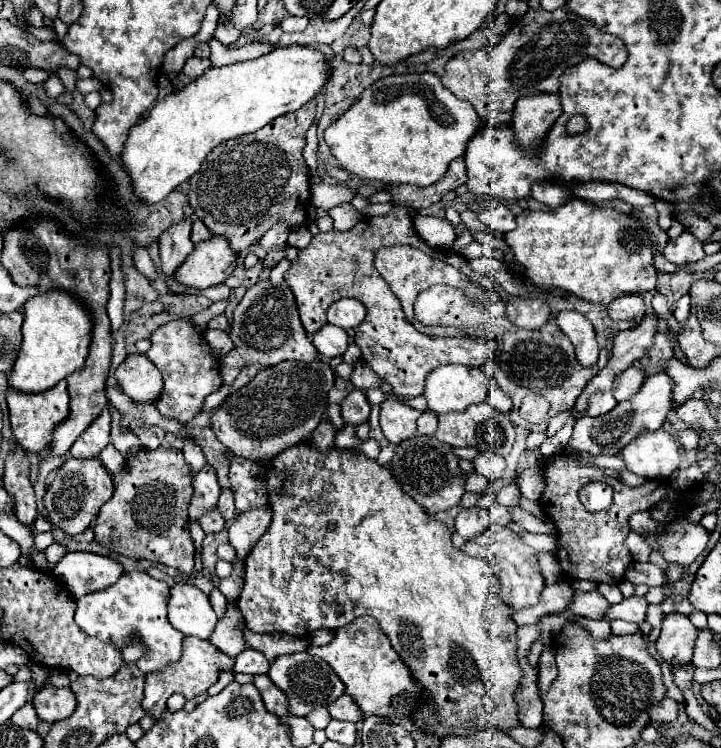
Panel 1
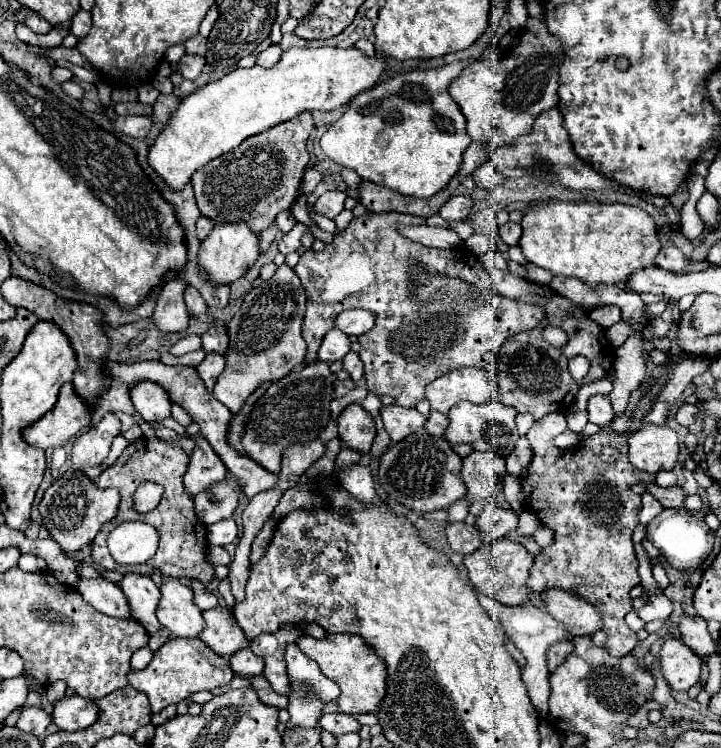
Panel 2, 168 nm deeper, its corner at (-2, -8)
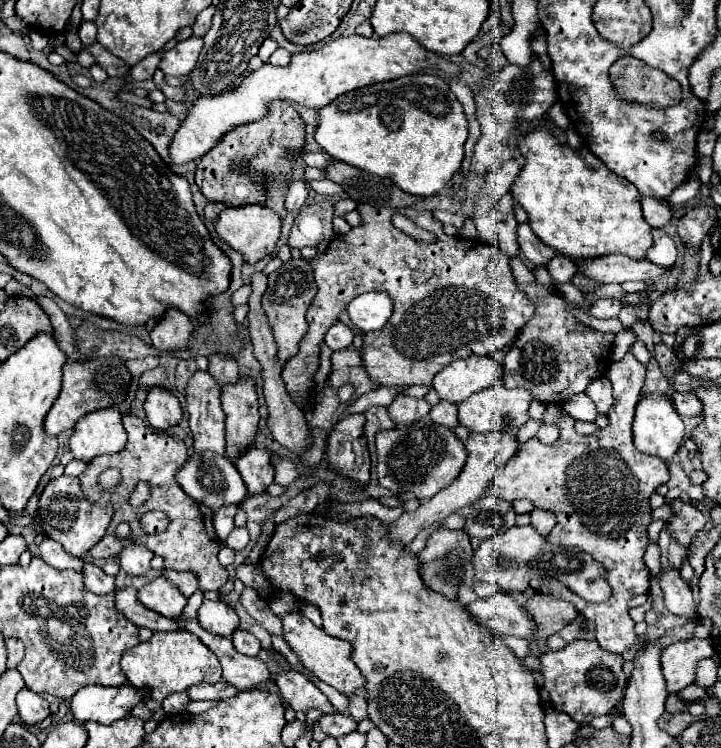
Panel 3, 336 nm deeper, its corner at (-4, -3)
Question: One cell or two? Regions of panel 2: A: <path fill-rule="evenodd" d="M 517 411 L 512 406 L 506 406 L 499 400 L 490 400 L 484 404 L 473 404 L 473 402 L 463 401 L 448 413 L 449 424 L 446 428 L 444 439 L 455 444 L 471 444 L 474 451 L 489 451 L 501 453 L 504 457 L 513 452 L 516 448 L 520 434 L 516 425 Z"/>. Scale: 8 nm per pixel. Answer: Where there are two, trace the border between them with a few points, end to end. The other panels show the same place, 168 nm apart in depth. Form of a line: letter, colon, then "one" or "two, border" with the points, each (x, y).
A: one

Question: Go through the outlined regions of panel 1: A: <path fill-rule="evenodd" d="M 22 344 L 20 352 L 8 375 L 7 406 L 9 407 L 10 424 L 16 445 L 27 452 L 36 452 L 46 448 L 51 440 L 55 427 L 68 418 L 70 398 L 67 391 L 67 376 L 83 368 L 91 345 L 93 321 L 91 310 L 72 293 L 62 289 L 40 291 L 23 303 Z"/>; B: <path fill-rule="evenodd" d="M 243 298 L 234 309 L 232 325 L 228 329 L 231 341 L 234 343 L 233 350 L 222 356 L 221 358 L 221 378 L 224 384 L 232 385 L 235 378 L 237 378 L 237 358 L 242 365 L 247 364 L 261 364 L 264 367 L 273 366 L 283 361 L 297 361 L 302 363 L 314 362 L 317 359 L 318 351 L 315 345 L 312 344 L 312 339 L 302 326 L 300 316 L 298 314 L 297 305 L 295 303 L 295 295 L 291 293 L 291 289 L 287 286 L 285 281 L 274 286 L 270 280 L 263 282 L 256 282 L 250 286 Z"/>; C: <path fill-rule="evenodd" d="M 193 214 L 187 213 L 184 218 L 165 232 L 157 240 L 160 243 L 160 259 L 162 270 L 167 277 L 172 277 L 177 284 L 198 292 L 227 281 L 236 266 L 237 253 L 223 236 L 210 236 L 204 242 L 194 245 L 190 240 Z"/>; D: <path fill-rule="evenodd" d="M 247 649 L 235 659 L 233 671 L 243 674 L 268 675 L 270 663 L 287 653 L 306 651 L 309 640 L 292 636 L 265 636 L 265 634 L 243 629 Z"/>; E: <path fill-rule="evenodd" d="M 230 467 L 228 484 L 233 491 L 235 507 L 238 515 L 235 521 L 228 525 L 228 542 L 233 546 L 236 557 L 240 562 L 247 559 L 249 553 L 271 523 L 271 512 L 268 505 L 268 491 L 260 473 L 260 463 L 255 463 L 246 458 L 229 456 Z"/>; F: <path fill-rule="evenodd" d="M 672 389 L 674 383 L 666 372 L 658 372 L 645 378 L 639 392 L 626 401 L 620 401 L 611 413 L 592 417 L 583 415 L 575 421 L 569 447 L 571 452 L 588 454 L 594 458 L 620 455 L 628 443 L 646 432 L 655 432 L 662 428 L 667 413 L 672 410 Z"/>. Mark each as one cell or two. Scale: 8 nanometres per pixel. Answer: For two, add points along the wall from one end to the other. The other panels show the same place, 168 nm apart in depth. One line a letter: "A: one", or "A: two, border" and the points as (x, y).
A: two, border (65, 379), (63, 378), (51, 387), (37, 392), (28, 392), (15, 387), (8, 387)
B: one
C: two, border (194, 245), (192, 250), (174, 270), (172, 276)
D: two, border (247, 647), (253, 647), (258, 650), (270, 662)
E: two, border (267, 505), (248, 509), (238, 514)
F: one

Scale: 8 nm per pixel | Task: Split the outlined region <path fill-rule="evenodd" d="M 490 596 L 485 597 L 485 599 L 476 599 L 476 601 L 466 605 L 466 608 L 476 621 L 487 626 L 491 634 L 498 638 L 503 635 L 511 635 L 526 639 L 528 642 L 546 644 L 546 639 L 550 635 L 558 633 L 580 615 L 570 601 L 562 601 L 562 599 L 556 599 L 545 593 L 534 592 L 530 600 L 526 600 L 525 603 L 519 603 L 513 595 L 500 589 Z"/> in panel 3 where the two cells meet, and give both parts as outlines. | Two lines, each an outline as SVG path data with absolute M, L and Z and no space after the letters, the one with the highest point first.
M500 589L490 596L466 605L468 613L487 626L495 637L511 635L534 642L536 624L524 603L519 603L513 595Z
M534 592L530 600L526 600L524 608L533 617L536 624L534 642L546 644L546 639L554 633L570 625L580 613L570 601L556 599L552 595Z

